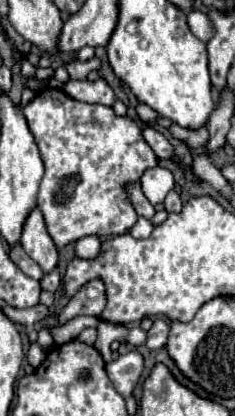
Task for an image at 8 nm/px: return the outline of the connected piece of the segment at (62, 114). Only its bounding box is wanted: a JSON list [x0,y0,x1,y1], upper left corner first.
[23,86,157,248]

